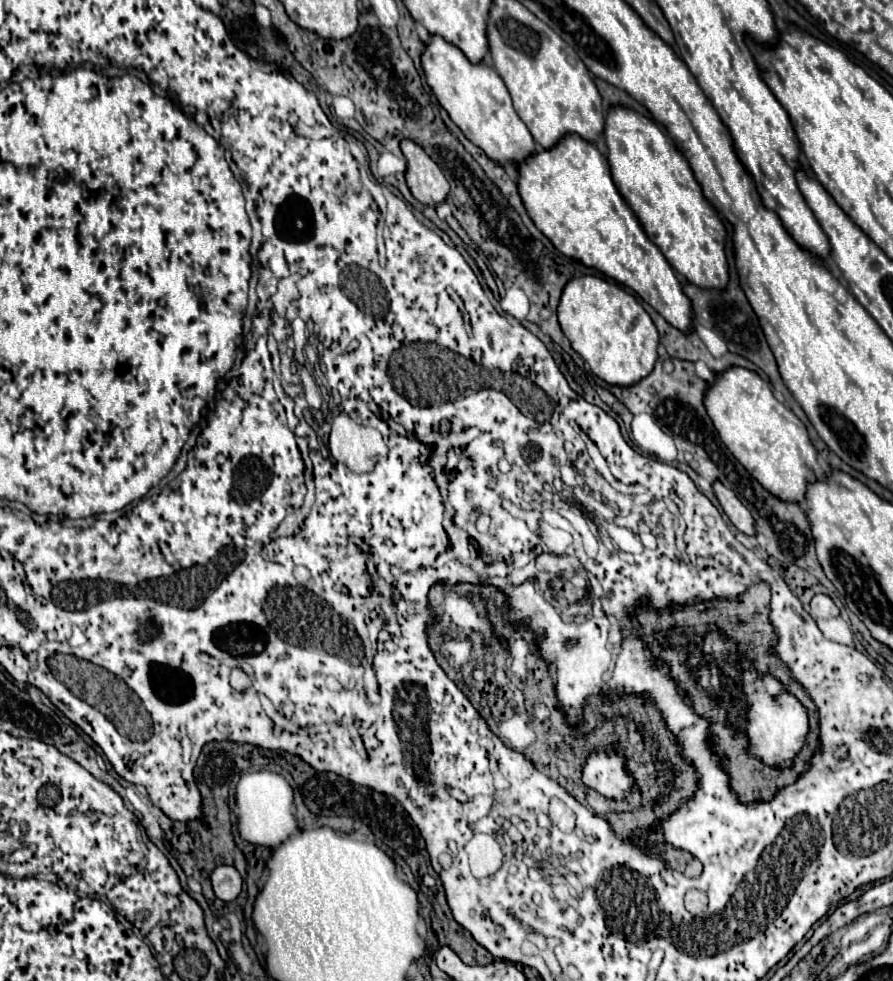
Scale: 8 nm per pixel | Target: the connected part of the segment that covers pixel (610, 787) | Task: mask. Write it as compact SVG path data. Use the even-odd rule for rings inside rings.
M617 752L591 754L583 770L583 782L599 794L615 800L625 798L627 790L633 786L633 778L625 770L625 760Z

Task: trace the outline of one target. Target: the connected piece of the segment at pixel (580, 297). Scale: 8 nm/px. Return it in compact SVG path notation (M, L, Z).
M597 276L573 278L563 290L557 314L571 348L607 384L633 386L655 368L659 346L657 328L643 306L619 284Z

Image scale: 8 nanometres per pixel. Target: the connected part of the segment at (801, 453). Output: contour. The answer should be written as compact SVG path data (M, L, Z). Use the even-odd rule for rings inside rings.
M731 368L715 376L715 388L707 390L707 414L711 416L723 444L745 466L745 470L767 492L783 502L805 502L807 486L825 480L817 452L805 424L781 402L775 400L767 382L745 368Z

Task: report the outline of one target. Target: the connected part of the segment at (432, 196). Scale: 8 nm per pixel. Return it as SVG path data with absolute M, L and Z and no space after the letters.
M401 140L401 152L407 160L405 180L411 194L427 206L443 202L449 192L449 182L445 180L441 168L413 140Z

